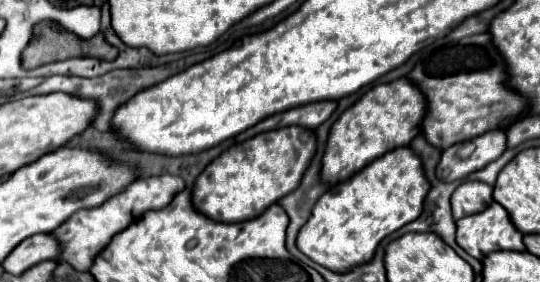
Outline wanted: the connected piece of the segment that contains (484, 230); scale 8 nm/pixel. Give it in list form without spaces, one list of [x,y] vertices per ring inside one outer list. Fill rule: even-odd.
[[[498,202],[478,214],[460,218],[456,228],[456,244],[478,260],[496,250],[524,250],[522,232],[516,230]]]

